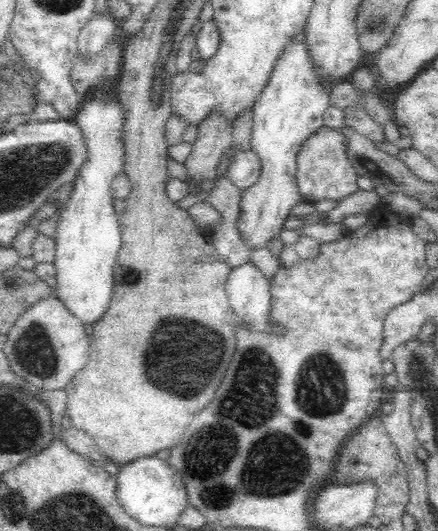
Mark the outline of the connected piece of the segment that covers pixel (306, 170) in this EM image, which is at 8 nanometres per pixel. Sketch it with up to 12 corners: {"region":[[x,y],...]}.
{"region":[[324,126],[296,155],[305,200],[359,190],[346,135]]}

